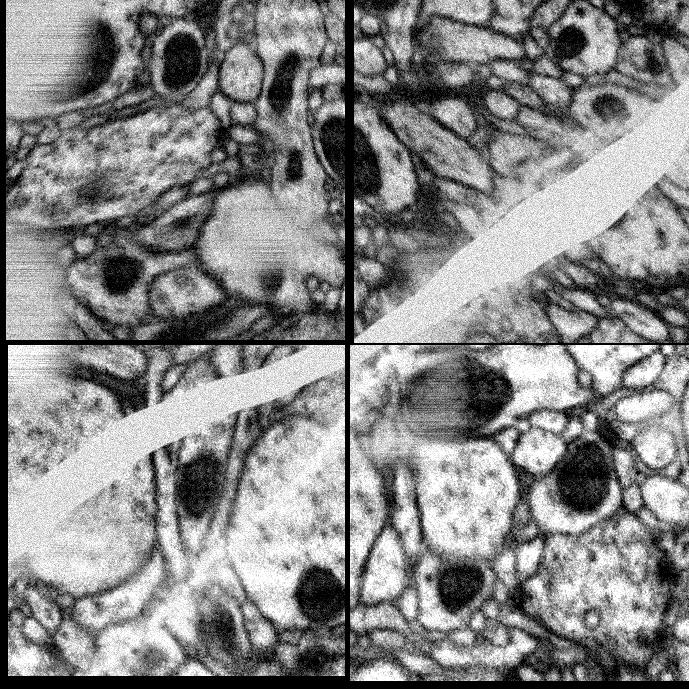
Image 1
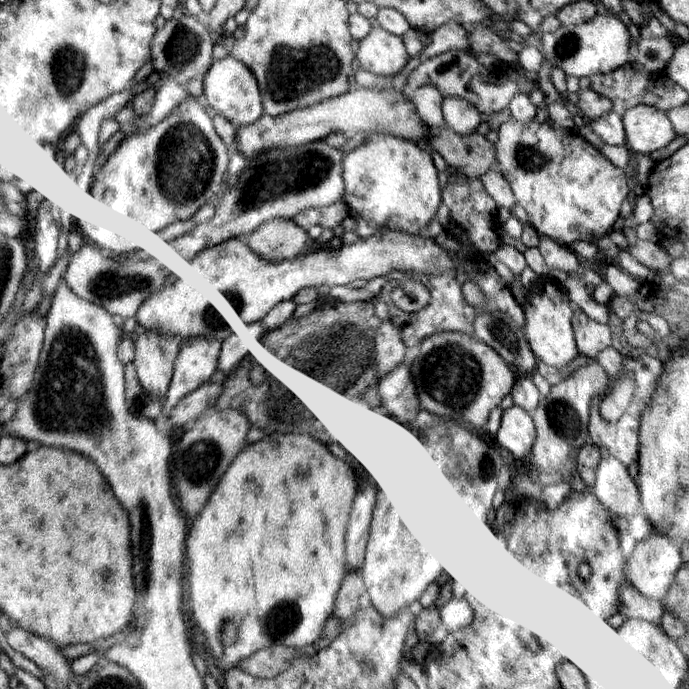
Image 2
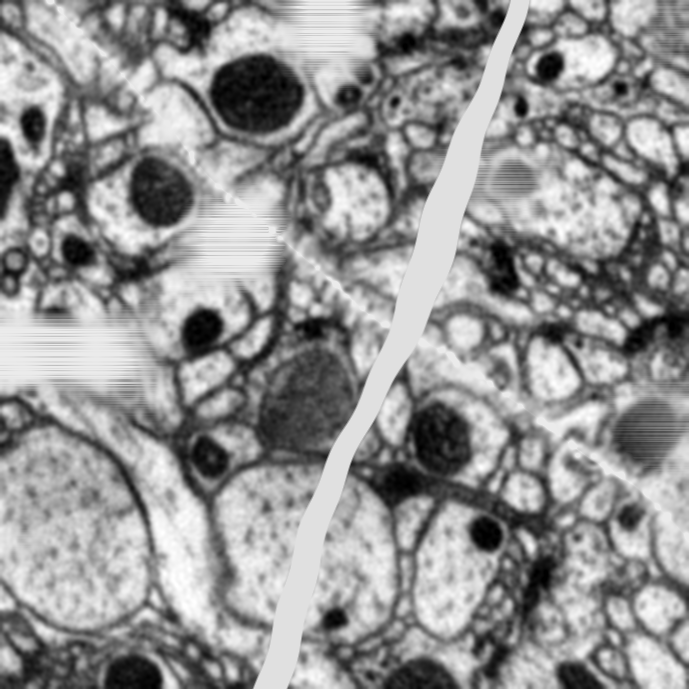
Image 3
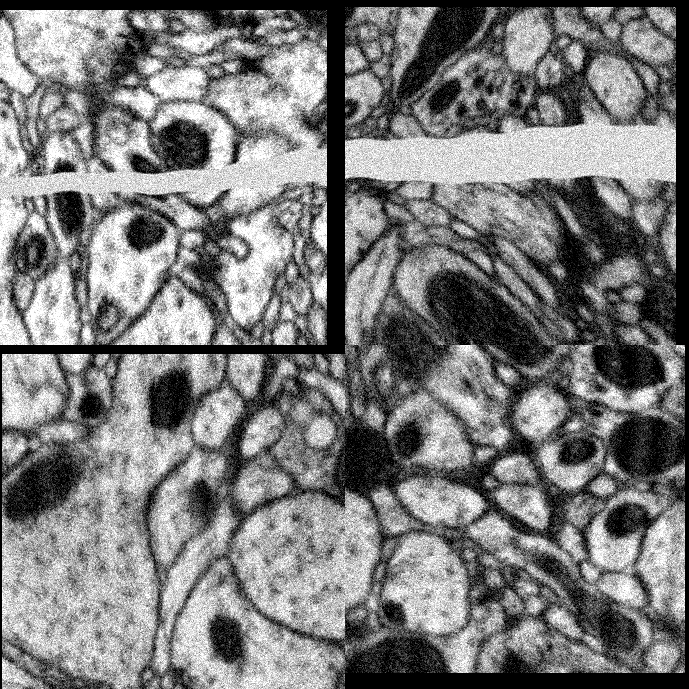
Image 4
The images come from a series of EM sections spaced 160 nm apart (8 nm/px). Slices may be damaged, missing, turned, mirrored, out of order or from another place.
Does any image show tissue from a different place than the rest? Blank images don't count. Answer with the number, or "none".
none

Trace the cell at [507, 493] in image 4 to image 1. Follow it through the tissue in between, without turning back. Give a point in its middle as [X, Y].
[540, 450]

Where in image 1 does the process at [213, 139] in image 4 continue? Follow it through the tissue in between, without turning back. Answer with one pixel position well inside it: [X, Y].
[241, 76]

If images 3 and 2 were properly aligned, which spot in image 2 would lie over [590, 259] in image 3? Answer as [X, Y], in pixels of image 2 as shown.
[572, 239]

